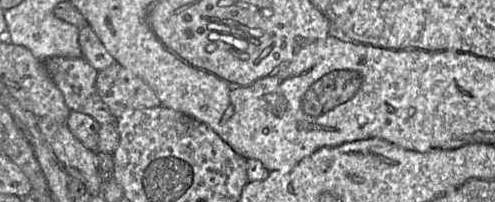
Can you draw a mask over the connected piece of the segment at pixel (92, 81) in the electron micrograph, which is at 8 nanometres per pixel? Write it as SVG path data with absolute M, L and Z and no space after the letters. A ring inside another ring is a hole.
M51 57L43 61L48 74L62 92L65 104L74 112L91 116L98 123L116 119L96 89L98 71L83 57Z

